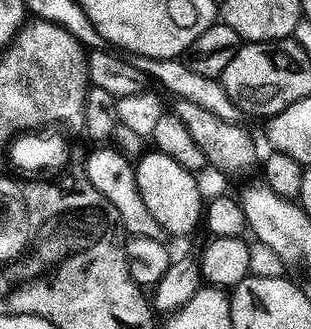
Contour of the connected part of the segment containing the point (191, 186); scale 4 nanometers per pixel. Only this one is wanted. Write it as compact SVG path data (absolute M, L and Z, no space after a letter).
M156 150L148 151L140 160L136 161L137 185L147 202L147 210L155 217L155 222L163 226L163 230L170 237L185 236L193 232L203 220L203 199L201 188L197 185L198 177L187 171L175 158L167 158L167 154Z

